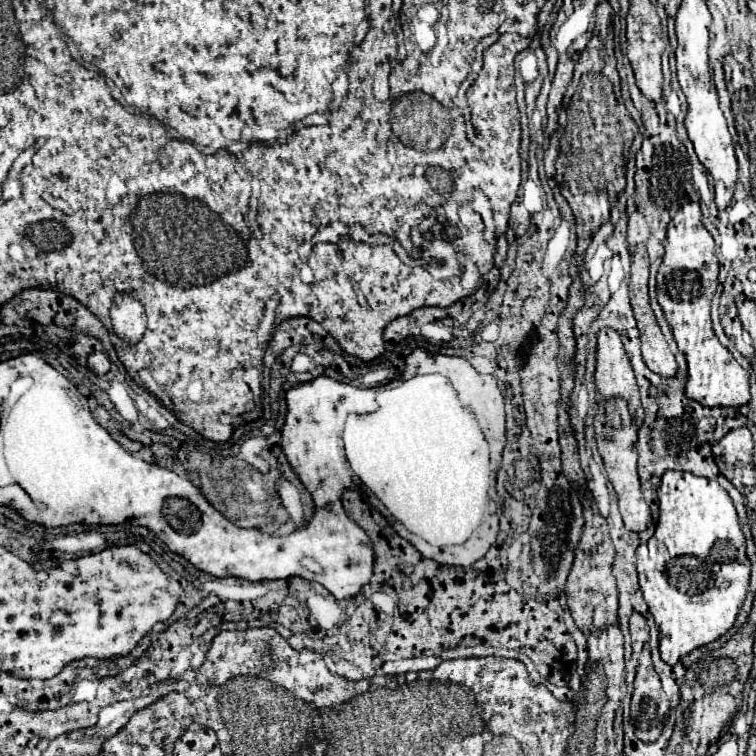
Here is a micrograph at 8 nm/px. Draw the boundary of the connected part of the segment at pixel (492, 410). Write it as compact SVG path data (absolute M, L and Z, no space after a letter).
M417 348L417 350L413 350L411 356L407 356L405 374L401 378L407 380L407 378L413 378L417 374L443 374L453 382L461 400L477 414L477 418L481 422L481 428L483 428L483 432L489 440L489 446L491 446L491 460L501 460L501 452L505 448L505 406L503 406L503 396L497 388L495 376L479 374L467 358L445 356L445 354L429 354L423 348Z

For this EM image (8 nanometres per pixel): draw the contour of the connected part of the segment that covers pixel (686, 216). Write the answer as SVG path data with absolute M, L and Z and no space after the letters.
M687 202L667 228L665 258L657 274L657 300L673 328L677 346L689 364L685 394L709 408L743 406L751 400L749 372L717 340L709 316L711 298L717 288L717 272L715 240L701 222L699 202Z

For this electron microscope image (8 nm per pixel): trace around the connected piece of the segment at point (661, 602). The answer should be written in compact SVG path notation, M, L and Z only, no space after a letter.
M667 470L657 494L661 516L653 538L637 550L637 572L645 602L661 630L661 658L667 664L677 664L691 650L719 640L733 628L749 590L751 562L745 554L745 536L739 526L737 510L719 482L681 470Z

